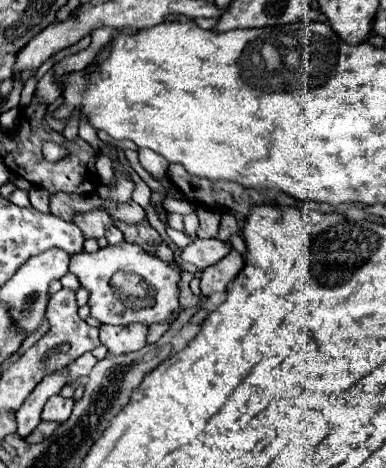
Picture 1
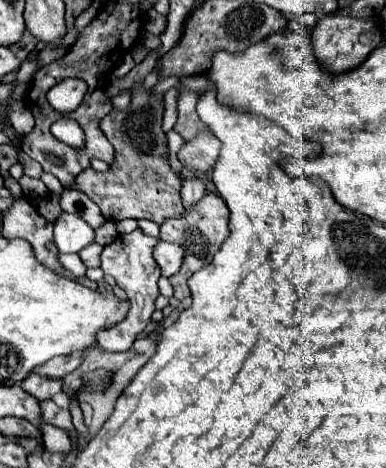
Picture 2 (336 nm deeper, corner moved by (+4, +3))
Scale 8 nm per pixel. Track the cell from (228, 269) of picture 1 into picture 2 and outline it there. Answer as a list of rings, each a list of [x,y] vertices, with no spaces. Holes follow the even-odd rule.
[[[206,193],[202,201],[198,201],[198,205],[194,205],[192,211],[186,211],[182,217],[178,219],[168,219],[160,225],[160,239],[162,241],[172,241],[172,243],[178,243],[184,247],[186,255],[184,255],[184,265],[180,267],[180,271],[176,275],[170,277],[172,281],[172,287],[174,287],[174,297],[178,301],[182,301],[184,297],[190,295],[190,289],[186,285],[188,277],[194,275],[198,269],[206,267],[212,263],[212,257],[216,255],[216,251],[222,247],[222,243],[228,239],[230,235],[230,229],[228,229],[228,207],[226,203],[222,201],[220,195],[214,195],[214,193]]]

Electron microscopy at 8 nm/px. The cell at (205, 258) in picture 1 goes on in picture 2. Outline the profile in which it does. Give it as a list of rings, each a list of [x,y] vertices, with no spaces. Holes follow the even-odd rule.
[[[160,241],[154,249],[154,259],[160,265],[160,271],[164,277],[172,277],[174,273],[178,273],[178,269],[182,267],[184,261],[184,249],[180,249],[178,243],[166,243]]]

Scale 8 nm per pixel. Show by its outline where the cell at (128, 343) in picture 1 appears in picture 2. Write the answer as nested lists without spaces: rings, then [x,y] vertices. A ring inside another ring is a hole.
[[[66,355],[66,357],[54,357],[50,361],[46,361],[44,365],[36,367],[34,371],[40,375],[48,375],[48,377],[64,377],[72,371],[76,371],[82,365],[84,357],[74,357],[74,355]]]

